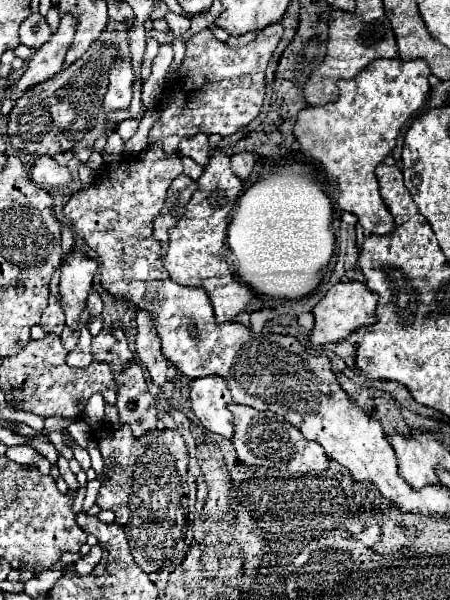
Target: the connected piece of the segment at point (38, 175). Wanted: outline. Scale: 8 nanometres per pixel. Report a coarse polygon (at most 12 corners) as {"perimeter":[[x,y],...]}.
{"perimeter":[[38,156],[28,178],[42,188],[72,180],[54,158]]}

